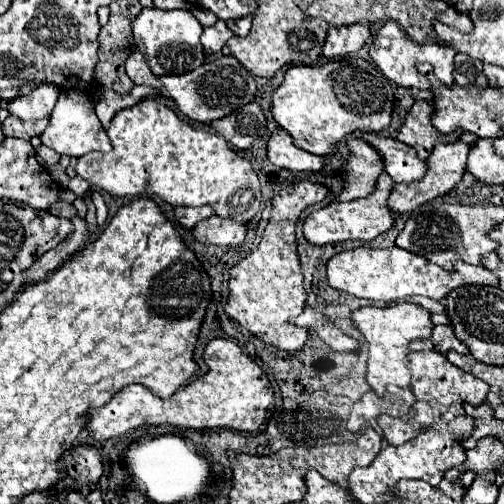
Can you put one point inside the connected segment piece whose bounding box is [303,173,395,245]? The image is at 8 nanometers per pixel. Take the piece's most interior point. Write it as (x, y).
(367, 218)

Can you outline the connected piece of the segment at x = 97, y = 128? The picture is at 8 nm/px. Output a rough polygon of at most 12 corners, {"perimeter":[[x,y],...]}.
{"perimeter":[[63,91],[39,139],[59,155],[111,151],[95,105]]}

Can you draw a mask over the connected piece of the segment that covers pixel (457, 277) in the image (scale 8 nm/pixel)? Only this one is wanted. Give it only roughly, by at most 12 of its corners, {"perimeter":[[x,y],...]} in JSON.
{"perimeter":[[357,247],[327,261],[327,283],[371,301],[459,285],[497,285],[483,269],[455,270],[411,251]]}

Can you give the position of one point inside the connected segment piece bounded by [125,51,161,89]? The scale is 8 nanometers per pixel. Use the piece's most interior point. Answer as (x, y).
(136, 67)

